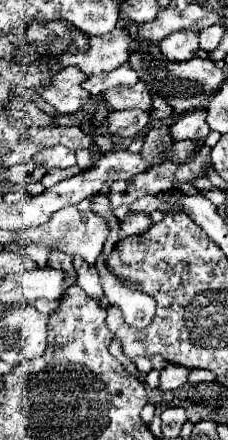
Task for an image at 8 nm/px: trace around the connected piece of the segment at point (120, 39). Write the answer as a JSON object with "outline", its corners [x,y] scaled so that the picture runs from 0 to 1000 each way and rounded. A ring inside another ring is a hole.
{"outline":[[[509,55],[500,73],[482,73],[474,82],[404,82],[386,118],[307,109],[298,118],[228,132],[219,141],[263,141],[272,150],[351,150],[386,168],[439,168],[561,141],[579,114],[579,86],[561,82],[561,73],[544,73],[544,64],[526,64],[526,55]]]}

